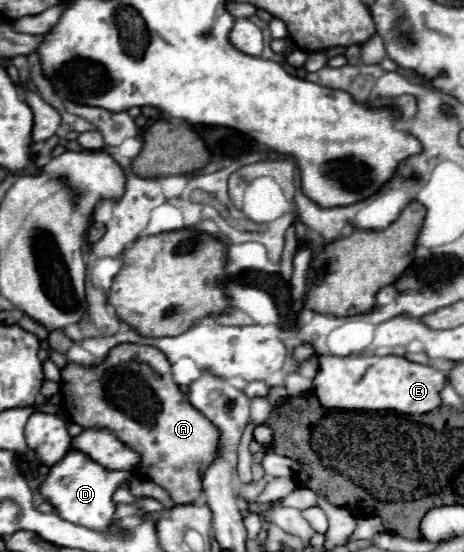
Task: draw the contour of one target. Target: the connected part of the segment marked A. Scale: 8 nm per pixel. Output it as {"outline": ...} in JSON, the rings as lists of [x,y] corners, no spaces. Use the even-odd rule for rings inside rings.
{"outline":[[[118,344],[100,364],[78,366],[68,362],[60,372],[60,408],[66,408],[64,412],[72,422],[82,428],[106,428],[114,432],[124,444],[142,454],[142,464],[136,468],[136,474],[166,488],[178,504],[190,502],[202,494],[202,474],[216,458],[216,440],[220,432],[216,432],[216,426],[204,414],[188,404],[188,398],[172,380],[170,362],[158,348],[144,344]]]}

